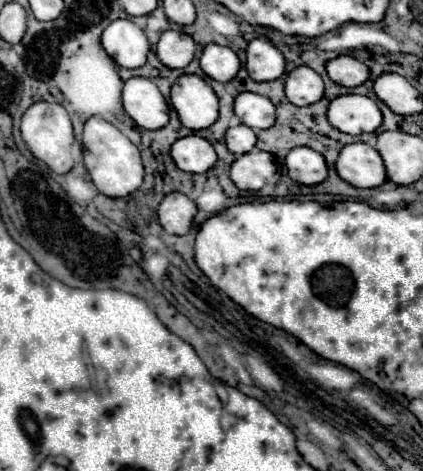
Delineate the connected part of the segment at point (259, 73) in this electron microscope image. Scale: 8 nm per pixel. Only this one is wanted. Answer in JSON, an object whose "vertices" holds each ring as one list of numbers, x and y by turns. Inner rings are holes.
{"vertices":[[255,38,247,46,245,70,249,78,257,82,267,82,283,76,285,60,283,54,265,38]]}

